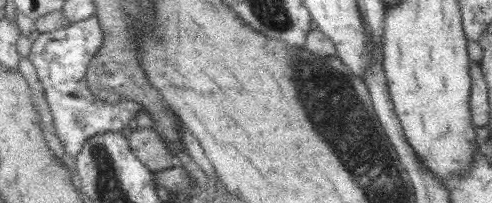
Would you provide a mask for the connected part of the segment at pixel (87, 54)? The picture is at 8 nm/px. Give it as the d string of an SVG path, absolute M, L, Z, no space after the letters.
M92 16L68 27L40 33L28 56L44 87L58 138L66 154L72 158L78 157L83 146L97 134L122 132L126 126L132 124L132 120L136 121L138 114L144 109L143 104L128 95L124 96L117 105L110 105L90 92L84 74L88 70L89 60L104 46L104 42L106 38L100 19Z

